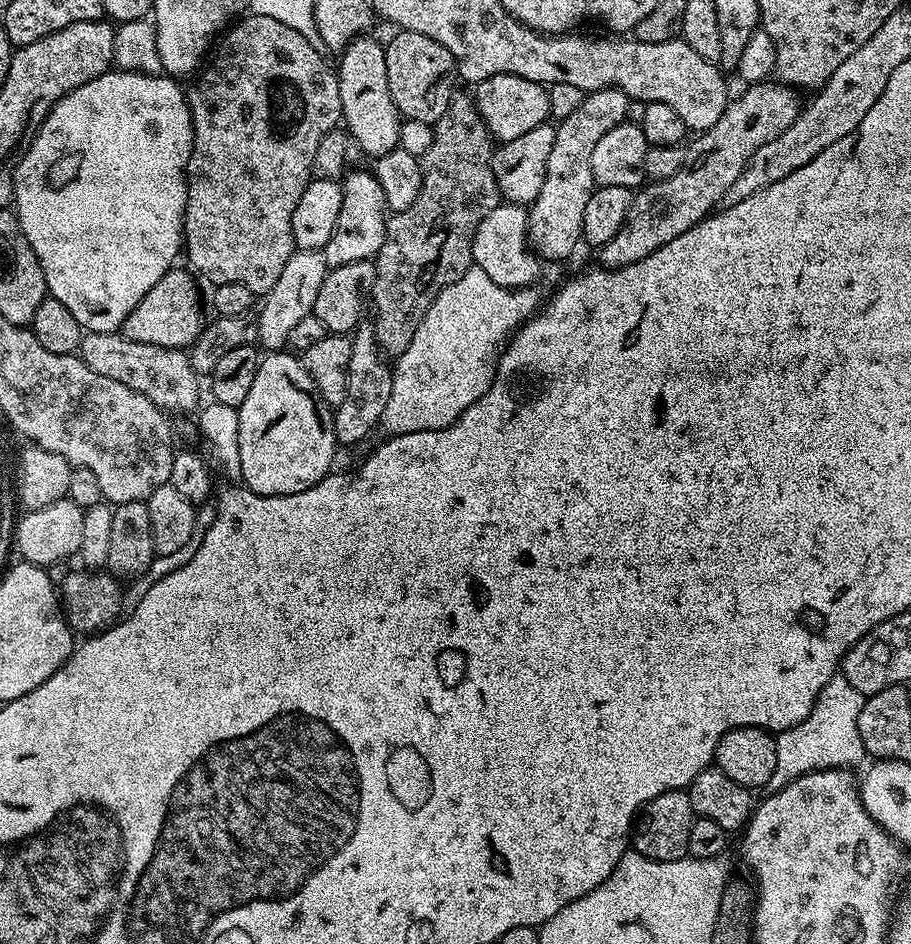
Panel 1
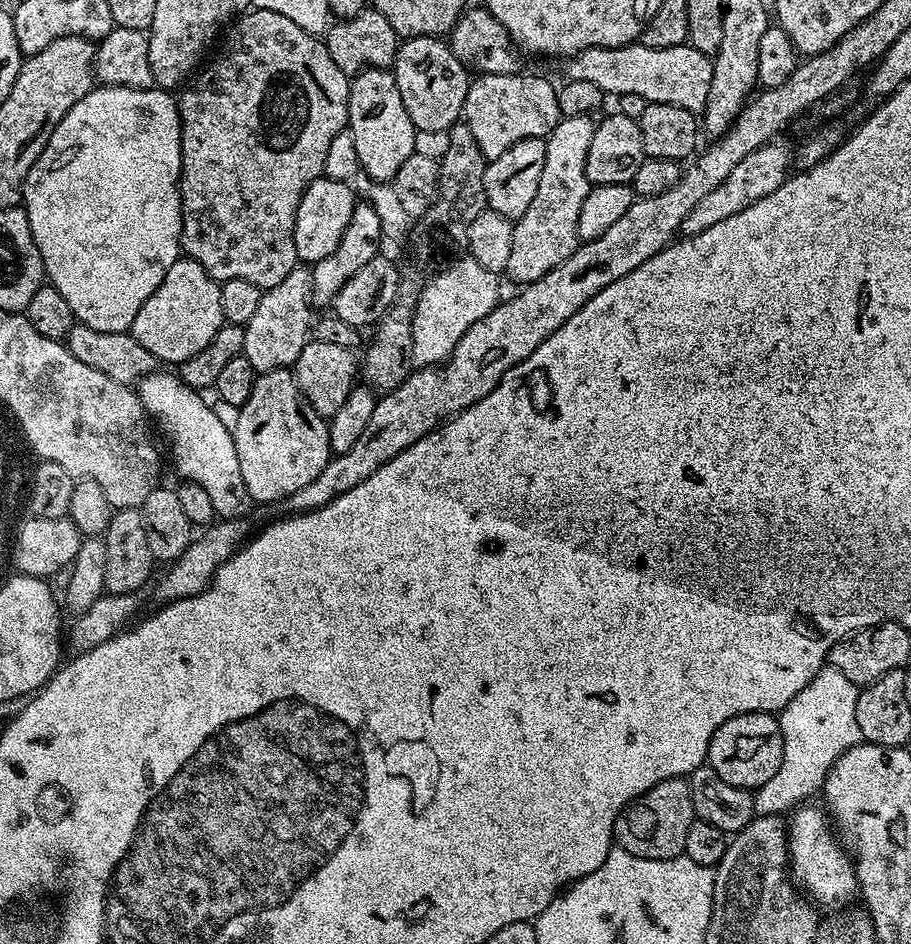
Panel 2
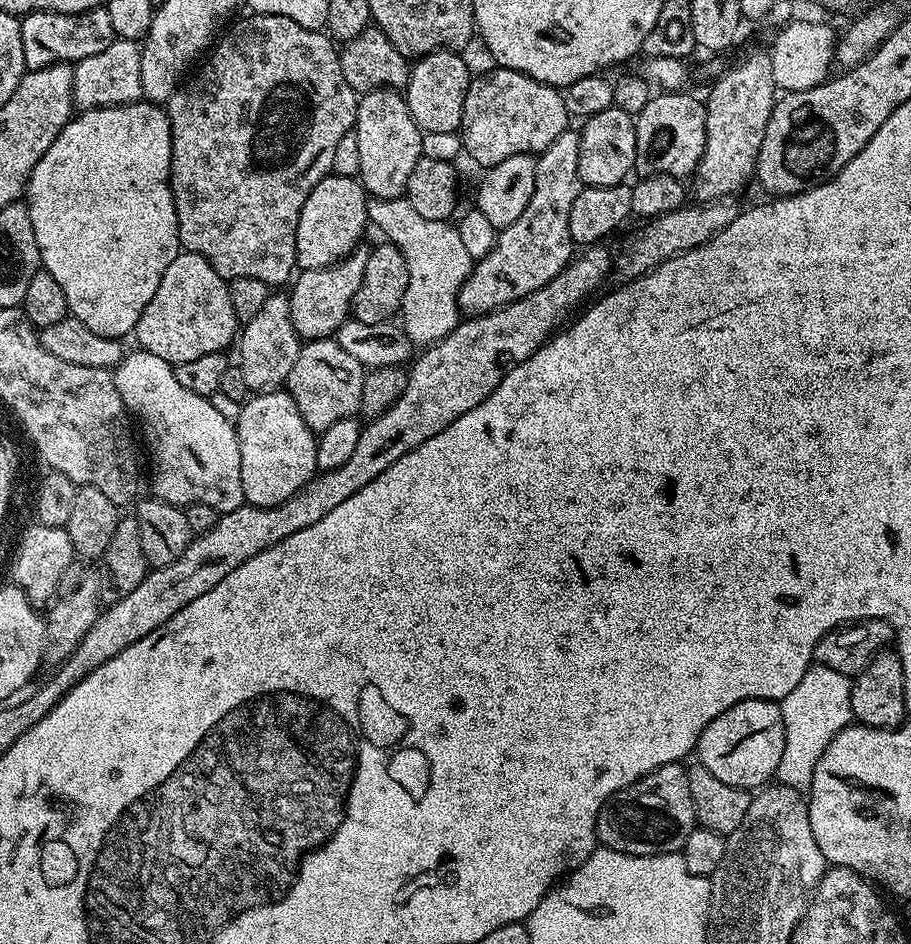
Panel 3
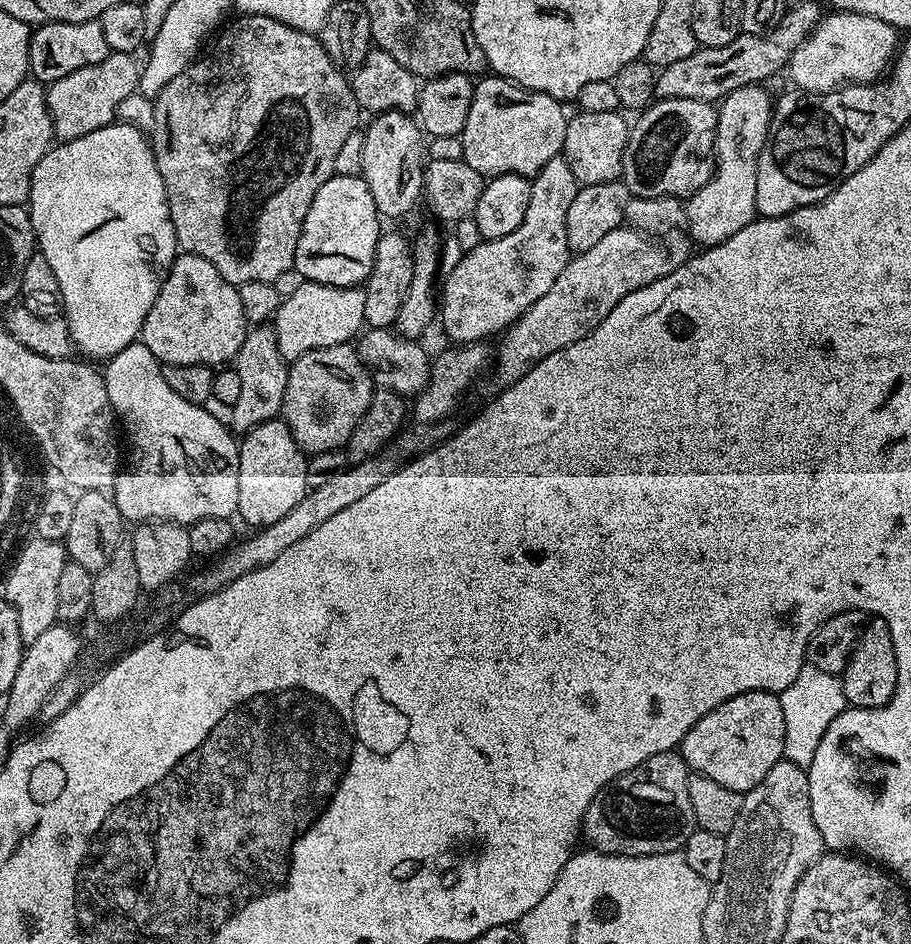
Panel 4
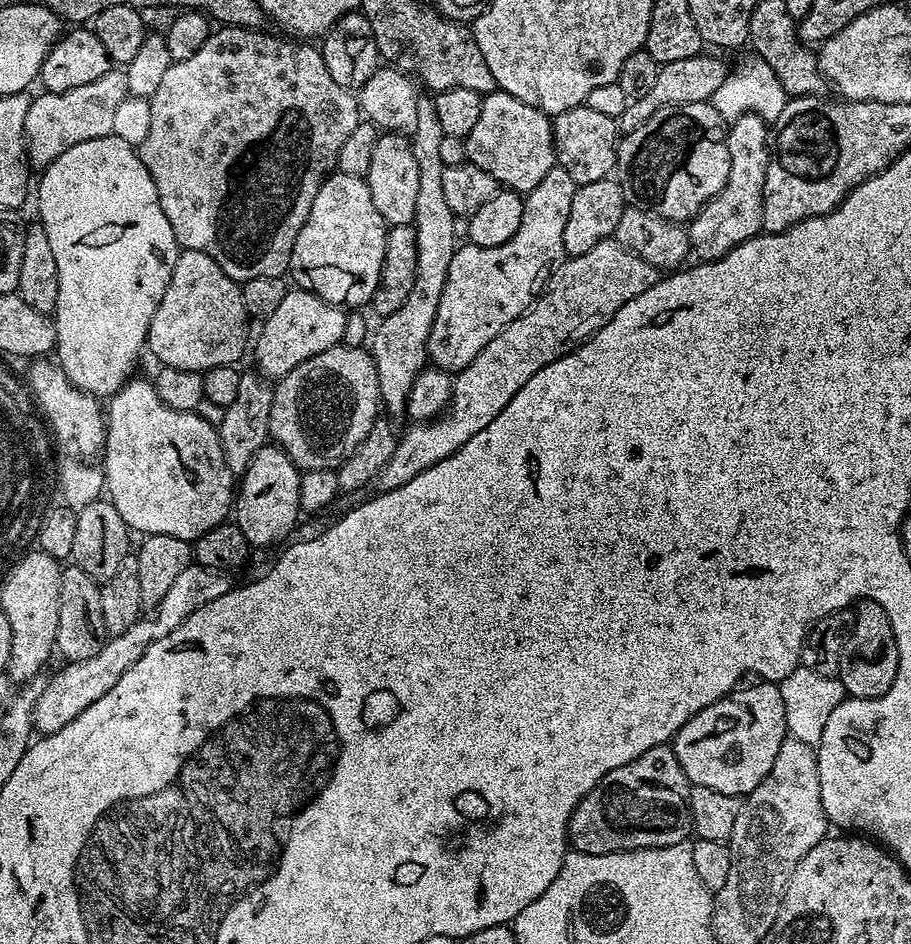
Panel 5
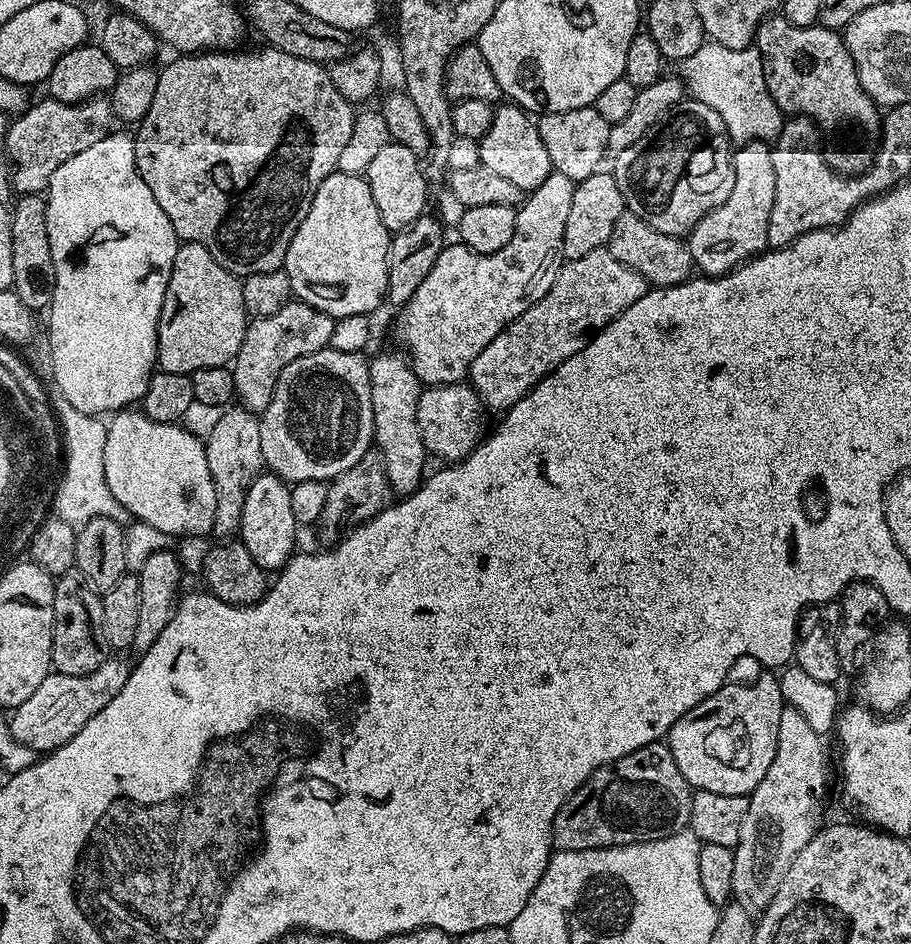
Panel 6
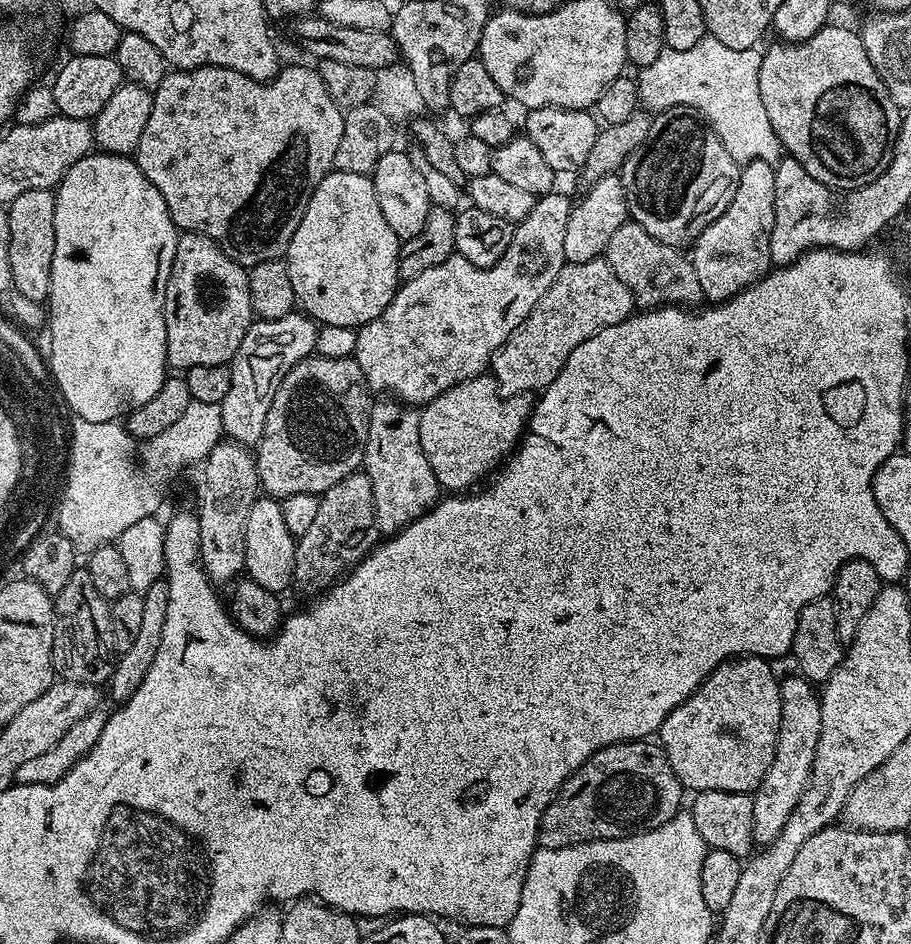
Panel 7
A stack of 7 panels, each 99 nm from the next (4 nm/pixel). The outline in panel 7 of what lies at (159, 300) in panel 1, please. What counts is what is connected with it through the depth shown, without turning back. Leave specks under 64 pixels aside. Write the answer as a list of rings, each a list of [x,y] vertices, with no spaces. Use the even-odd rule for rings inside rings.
[[[197,232],[183,233],[176,241],[174,262],[166,286],[164,317],[169,369],[228,364],[246,330],[254,323],[248,268],[231,260],[210,238]]]

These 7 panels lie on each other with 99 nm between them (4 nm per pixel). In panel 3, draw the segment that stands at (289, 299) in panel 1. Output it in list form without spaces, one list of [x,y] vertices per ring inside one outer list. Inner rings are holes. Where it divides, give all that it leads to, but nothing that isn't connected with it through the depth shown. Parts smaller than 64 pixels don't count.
[[[269,294],[262,310],[254,314],[239,329],[240,360],[238,367],[242,370],[242,378],[246,378],[246,386],[253,392],[271,392],[279,389],[294,370],[294,362],[298,362],[298,354],[302,347],[300,335],[294,330],[294,322],[290,322],[290,302],[288,296]]]

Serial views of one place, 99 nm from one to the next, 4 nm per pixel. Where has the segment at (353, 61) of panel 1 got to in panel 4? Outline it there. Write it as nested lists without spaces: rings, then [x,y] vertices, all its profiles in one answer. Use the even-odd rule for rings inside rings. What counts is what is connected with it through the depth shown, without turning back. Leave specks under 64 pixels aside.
[[[378,112],[363,129],[362,170],[366,186],[374,198],[381,217],[404,216],[416,203],[421,203],[424,190],[426,140],[415,119],[406,112]]]

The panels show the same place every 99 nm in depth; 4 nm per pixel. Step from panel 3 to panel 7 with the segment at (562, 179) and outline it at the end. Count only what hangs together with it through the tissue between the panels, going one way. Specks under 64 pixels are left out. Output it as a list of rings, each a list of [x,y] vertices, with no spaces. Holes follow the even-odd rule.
[[[553,190],[537,199],[534,210],[512,229],[510,246],[506,254],[492,268],[479,268],[466,258],[453,255],[438,266],[430,266],[418,278],[403,281],[394,298],[378,318],[366,322],[356,334],[354,358],[364,371],[369,389],[376,394],[387,394],[413,406],[429,404],[456,384],[485,375],[492,363],[492,355],[500,349],[522,326],[534,306],[550,290],[558,270],[566,263],[562,246],[566,235],[566,222],[573,201],[567,200],[560,190]]]

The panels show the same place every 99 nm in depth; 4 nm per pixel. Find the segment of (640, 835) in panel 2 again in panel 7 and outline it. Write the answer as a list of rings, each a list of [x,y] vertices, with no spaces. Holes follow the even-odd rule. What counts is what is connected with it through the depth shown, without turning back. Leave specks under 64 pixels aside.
[[[629,740],[600,748],[546,806],[540,823],[539,847],[565,848],[649,832],[670,822],[681,811],[680,792],[681,782],[659,743]]]

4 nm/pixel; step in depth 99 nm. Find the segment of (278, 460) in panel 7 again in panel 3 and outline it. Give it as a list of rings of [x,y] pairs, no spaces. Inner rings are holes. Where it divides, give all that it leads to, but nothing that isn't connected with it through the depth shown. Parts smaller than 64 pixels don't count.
[[[334,338],[326,340],[310,340],[301,347],[298,362],[294,362],[294,370],[290,370],[286,381],[286,390],[294,398],[294,406],[298,406],[298,414],[302,414],[302,422],[310,426],[310,430],[317,434],[324,432],[334,422],[342,422],[342,418],[356,416],[362,402],[362,382],[366,369],[351,354],[346,354],[342,346]]]

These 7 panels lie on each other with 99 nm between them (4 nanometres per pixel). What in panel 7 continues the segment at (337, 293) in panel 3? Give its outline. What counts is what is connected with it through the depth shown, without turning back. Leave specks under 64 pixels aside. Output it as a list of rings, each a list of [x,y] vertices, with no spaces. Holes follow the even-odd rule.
[[[294,310],[286,318],[257,319],[246,330],[234,358],[230,362],[230,394],[219,404],[222,410],[222,426],[227,439],[237,444],[255,446],[260,443],[266,426],[266,414],[270,414],[270,402],[282,386],[282,378],[300,360],[316,352],[318,325],[303,311]]]

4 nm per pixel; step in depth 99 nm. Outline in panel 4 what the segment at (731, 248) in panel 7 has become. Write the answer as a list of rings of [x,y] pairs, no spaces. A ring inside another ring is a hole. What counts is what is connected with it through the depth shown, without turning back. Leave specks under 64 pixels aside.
[[[747,84],[734,90],[729,96],[719,101],[716,114],[716,168],[712,176],[698,191],[687,197],[684,204],[686,214],[686,232],[697,245],[711,246],[726,242],[742,226],[757,219],[756,199],[758,198],[758,158],[764,149],[764,143],[772,121],[773,97],[768,97],[767,87],[760,84]]]

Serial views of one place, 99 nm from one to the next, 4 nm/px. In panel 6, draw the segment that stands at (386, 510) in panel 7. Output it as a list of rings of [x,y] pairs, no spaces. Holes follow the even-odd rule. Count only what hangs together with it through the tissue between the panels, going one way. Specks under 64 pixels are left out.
[[[403,351],[384,352],[368,361],[370,370],[370,406],[374,410],[372,434],[375,447],[386,466],[389,489],[396,494],[415,492],[425,479],[426,453],[418,430],[418,398],[422,391],[420,379],[414,374],[412,361]]]

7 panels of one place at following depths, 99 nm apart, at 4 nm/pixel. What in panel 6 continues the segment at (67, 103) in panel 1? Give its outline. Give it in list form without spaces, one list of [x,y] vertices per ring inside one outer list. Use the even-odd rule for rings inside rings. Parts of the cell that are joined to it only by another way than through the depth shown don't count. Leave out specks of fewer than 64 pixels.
[[[109,134],[102,142],[94,142],[86,150],[74,154],[74,158],[66,158],[58,170],[50,178],[46,189],[46,234],[50,238],[50,254],[54,254],[54,298],[47,309],[48,315],[48,352],[52,355],[52,376],[56,379],[56,388],[63,400],[70,402],[80,412],[88,416],[115,414],[121,409],[131,409],[137,402],[143,401],[148,384],[152,381],[152,373],[157,367],[156,339],[160,325],[160,307],[166,298],[166,286],[170,282],[170,270],[174,270],[174,254],[180,248],[181,241],[176,235],[174,226],[170,226],[170,218],[158,206],[150,186],[142,182],[142,174],[138,174],[138,166],[134,158],[133,137]]]

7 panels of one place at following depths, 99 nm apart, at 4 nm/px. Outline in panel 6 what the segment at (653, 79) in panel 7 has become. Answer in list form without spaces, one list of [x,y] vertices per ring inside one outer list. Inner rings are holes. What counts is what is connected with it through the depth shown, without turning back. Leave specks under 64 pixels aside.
[[[705,42],[690,58],[679,61],[678,75],[691,99],[706,102],[715,110],[718,118],[730,134],[734,134],[737,145],[748,144],[751,140],[775,141],[784,128],[785,117],[780,107],[770,98],[762,58],[756,47],[730,50],[721,44]]]

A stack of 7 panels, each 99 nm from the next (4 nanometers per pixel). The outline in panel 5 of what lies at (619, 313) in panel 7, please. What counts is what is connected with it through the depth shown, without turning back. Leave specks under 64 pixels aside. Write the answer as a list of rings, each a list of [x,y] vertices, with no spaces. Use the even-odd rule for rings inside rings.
[[[614,238],[598,242],[598,246],[594,246],[594,250],[586,250],[586,254],[565,259],[553,272],[537,300],[521,316],[514,318],[514,322],[510,322],[502,334],[495,336],[490,346],[486,346],[486,350],[474,358],[474,362],[455,373],[452,399],[448,401],[448,407],[436,419],[409,423],[409,428],[399,433],[394,454],[390,454],[390,462],[386,462],[386,466],[382,466],[376,475],[375,491],[381,493],[398,490],[406,486],[410,478],[418,478],[422,470],[430,470],[430,466],[442,462],[442,458],[450,458],[454,450],[462,450],[462,446],[466,446],[474,434],[486,430],[486,426],[490,426],[490,422],[494,422],[494,418],[506,410],[510,398],[514,398],[514,394],[518,394],[518,390],[522,390],[522,386],[526,386],[526,382],[530,382],[530,378],[534,378],[542,366],[550,366],[550,362],[562,358],[589,340],[603,324],[614,318],[614,314],[618,314],[618,310],[622,310],[622,306],[626,306],[626,302],[630,302],[630,298],[646,294],[646,290],[650,290],[650,286],[654,286],[660,279],[661,269],[650,266],[650,262],[638,258],[638,254],[626,250]]]

